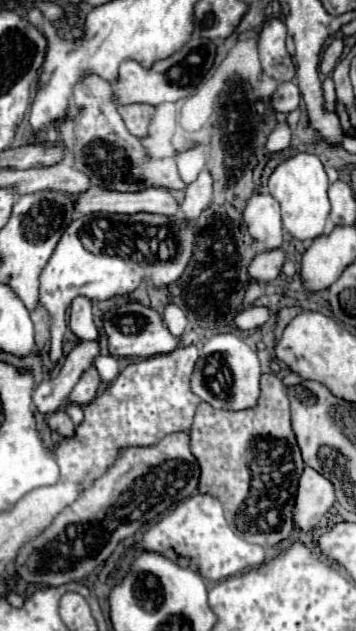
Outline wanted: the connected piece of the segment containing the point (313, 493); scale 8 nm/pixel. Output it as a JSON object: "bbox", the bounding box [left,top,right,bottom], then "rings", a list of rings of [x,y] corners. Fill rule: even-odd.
{"bbox":[295,468,335,534],"rings":[[[305,468],[299,482],[301,484],[295,498],[295,528],[309,534],[333,508],[335,492],[333,484],[313,468]]]}

